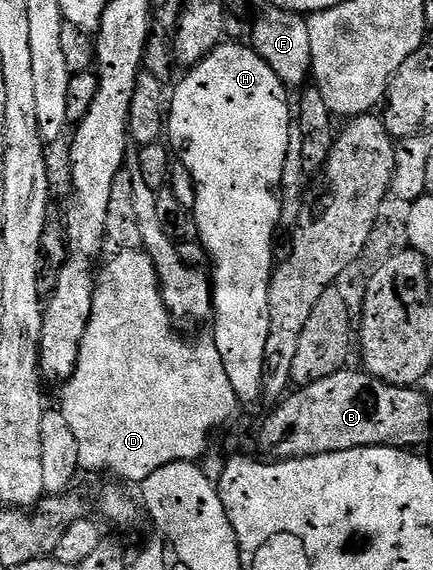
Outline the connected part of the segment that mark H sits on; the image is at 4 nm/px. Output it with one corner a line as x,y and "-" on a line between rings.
222,42
218,44
217,49
211,54
207,54
203,59
194,64
192,68
184,73
185,77
181,80
181,85
173,92
173,101
168,101
167,104
167,139
168,147
171,149
172,155
183,165
187,166
187,170
191,174
191,178
195,184
195,206
191,209
191,224
195,229
195,236
201,239
201,244
205,247
207,255
213,259
213,268
211,267
211,283
213,285
213,314
211,317
211,325
213,324
213,332
211,332
211,339
215,342
215,346
219,350
219,358
223,358
223,370
227,370
227,378
231,378
231,386
235,390
238,401
245,402
245,400
253,400
260,392
263,392
263,381
267,375
267,361
265,359
265,351
267,350
267,338
269,337
269,284
273,281
273,274
275,271
275,259
273,260
273,235
279,232
278,224
280,222
281,202
282,197
279,195
281,191
281,179
283,178
283,166
287,159
288,148
288,128
291,123
291,96
285,87
285,83
281,81
275,74
275,70
271,70
271,66
267,66
267,62
263,62
263,58
259,58
259,54
253,51
252,47
241,44
228,44

